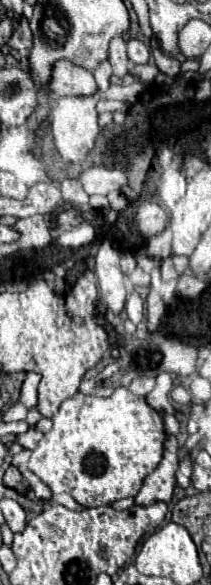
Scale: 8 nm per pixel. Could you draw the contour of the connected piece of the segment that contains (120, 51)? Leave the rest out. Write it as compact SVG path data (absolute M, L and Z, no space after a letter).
M113 38L111 40L111 44L109 44L109 62L111 62L111 66L113 66L113 74L115 76L125 76L127 74L127 70L129 70L129 66L131 66L131 62L129 62L129 58L127 58L127 50L125 50L125 42L123 42L123 38Z

